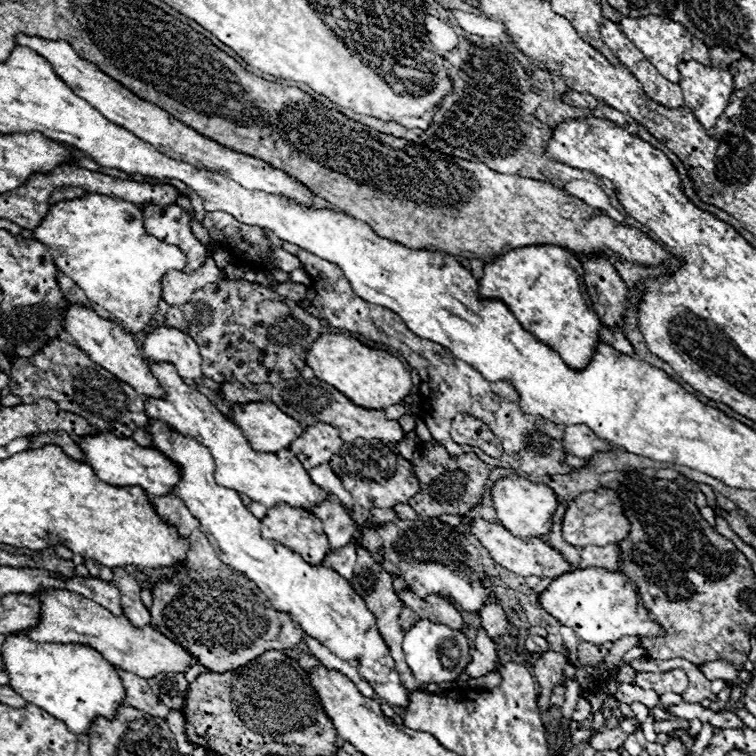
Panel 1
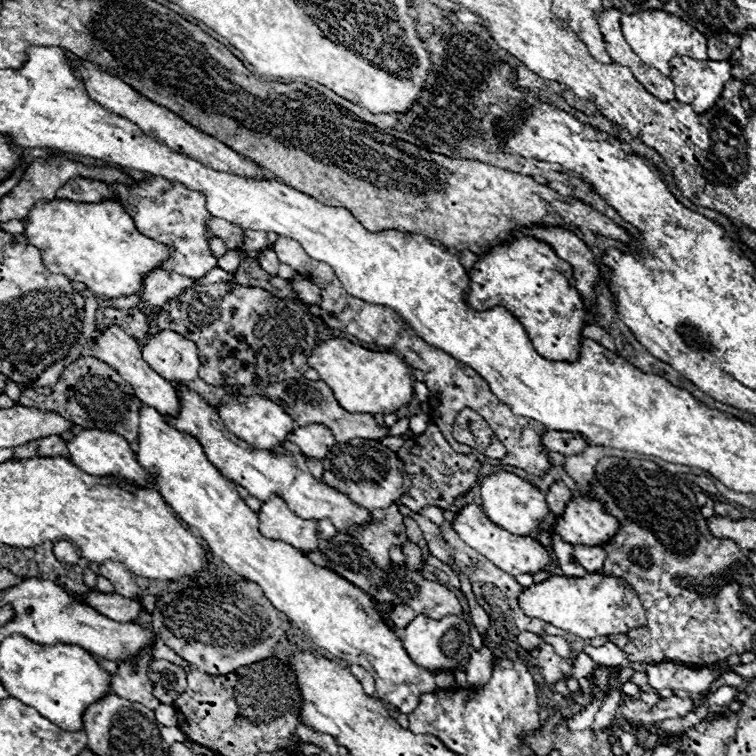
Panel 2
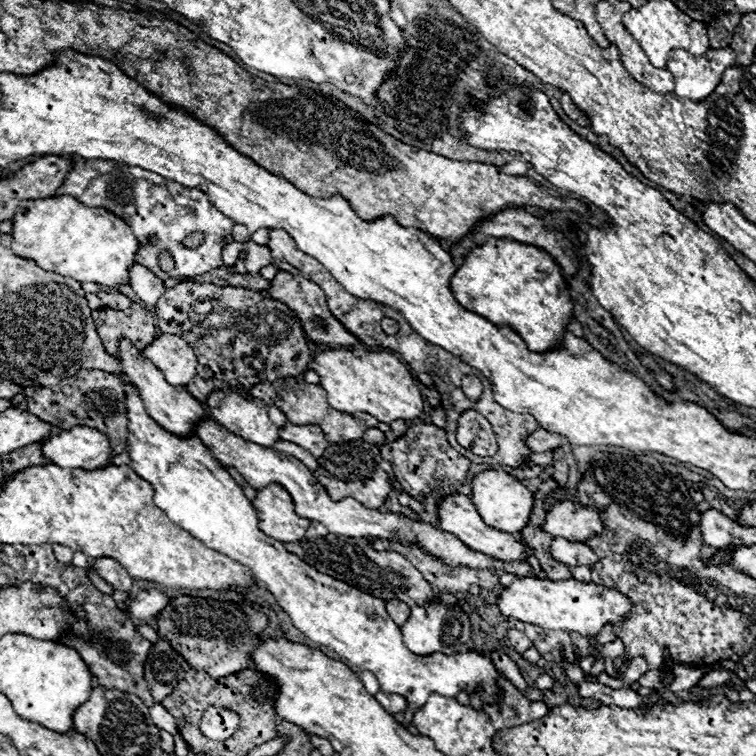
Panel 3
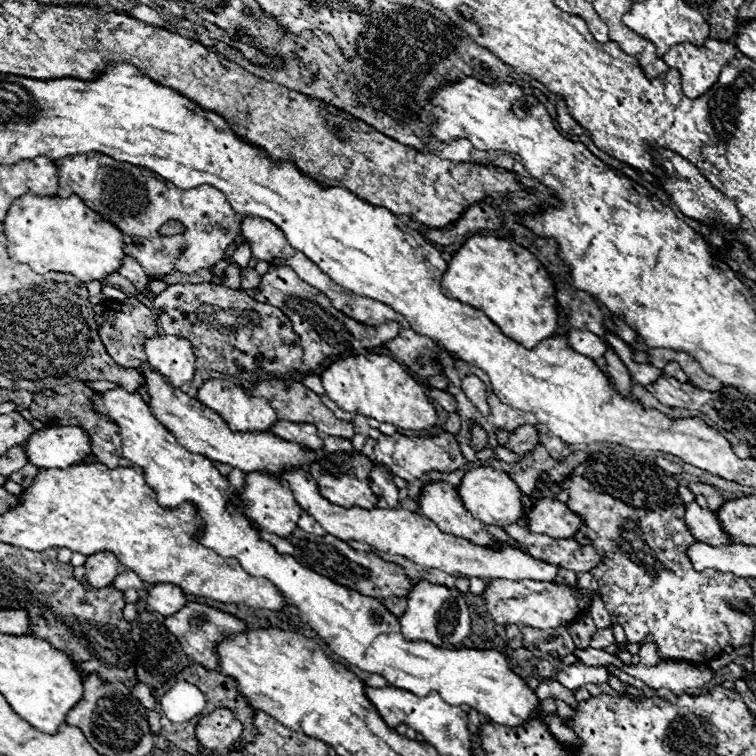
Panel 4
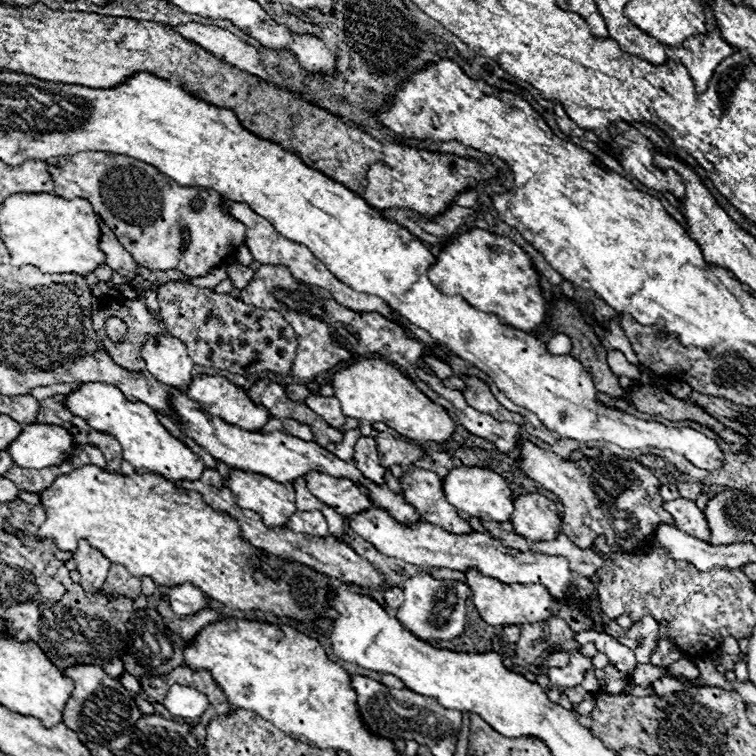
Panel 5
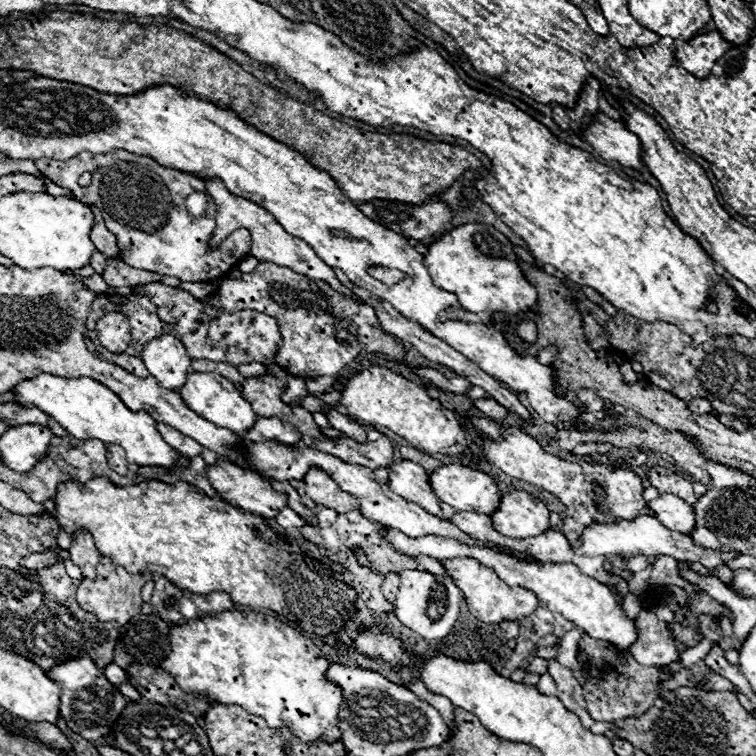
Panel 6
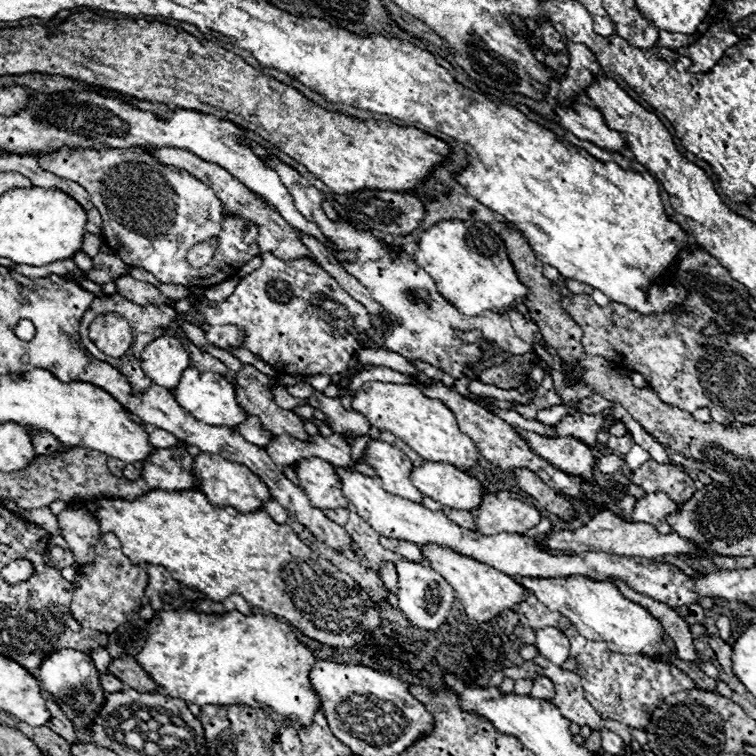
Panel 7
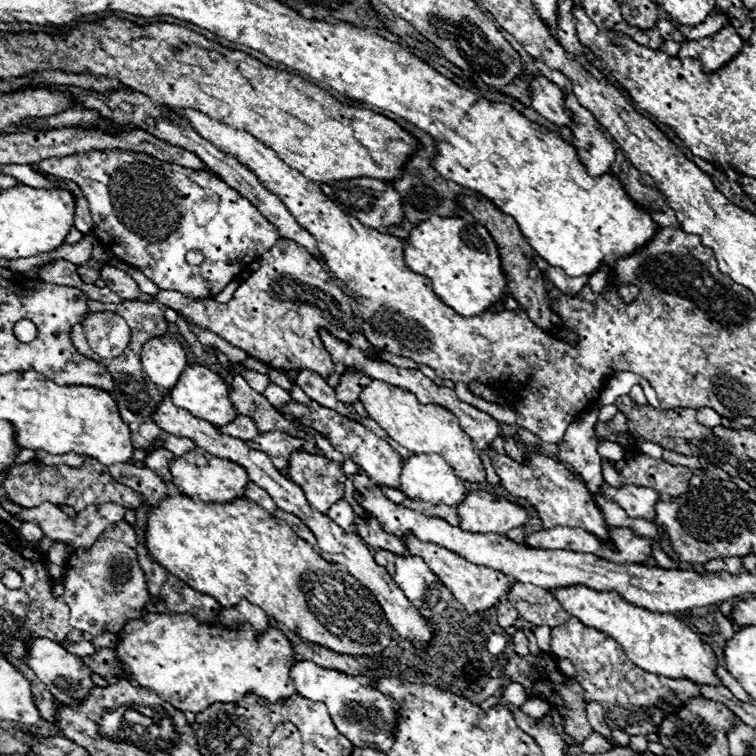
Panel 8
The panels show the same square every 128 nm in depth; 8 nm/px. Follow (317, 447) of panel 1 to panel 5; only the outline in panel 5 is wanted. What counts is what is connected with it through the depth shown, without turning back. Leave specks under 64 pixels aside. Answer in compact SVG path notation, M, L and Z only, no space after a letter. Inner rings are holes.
M270 418L268 426L264 426L264 430L260 432L284 432L284 434L290 434L290 436L296 436L300 440L306 440L306 442L314 442L314 434L312 430L308 428L308 425L300 422L292 422L292 420L280 420L280 418Z

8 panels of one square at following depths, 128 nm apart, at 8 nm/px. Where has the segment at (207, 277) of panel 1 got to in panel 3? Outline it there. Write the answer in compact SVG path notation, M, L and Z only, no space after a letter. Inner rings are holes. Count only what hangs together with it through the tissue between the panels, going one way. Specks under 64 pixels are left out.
M140 264L132 266L130 278L132 278L130 286L138 294L138 298L148 306L156 306L156 300L162 296L162 292L166 292L164 280L156 278L156 274L152 274L148 268L144 268Z

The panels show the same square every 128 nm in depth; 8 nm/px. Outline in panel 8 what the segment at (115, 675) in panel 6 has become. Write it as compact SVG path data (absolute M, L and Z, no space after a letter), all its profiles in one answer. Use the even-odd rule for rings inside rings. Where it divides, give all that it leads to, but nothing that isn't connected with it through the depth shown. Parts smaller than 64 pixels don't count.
M80 642L80 644L72 644L72 646L66 646L64 644L64 648L68 650L68 652L72 652L72 654L78 654L78 656L92 656L98 648L92 644L92 642Z

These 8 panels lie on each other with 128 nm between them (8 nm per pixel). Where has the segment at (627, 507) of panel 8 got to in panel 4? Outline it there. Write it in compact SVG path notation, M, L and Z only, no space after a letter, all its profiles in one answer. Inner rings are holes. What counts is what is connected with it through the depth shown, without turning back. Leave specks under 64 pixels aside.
M696 502L686 504L686 522L696 540L710 544L710 546L722 546L732 544L732 538L722 530L718 516L712 510L700 508Z

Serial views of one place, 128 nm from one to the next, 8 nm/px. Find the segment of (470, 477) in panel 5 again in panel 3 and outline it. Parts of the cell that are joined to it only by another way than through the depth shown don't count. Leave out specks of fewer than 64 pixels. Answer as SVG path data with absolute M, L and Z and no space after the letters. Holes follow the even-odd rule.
M484 470L474 476L472 480L472 504L476 506L478 514L484 518L484 522L496 530L504 530L508 534L520 534L524 526L530 522L532 506L534 506L534 494L514 476L506 474L504 470Z

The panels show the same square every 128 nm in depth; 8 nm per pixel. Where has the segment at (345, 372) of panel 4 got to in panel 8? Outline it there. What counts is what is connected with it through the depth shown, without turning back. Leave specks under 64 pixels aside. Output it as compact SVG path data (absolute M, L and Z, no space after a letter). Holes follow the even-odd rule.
M372 380L360 394L360 402L366 408L368 418L378 422L380 428L388 432L398 444L408 448L412 454L440 454L458 474L458 478L468 482L484 482L486 472L480 460L480 454L474 448L474 442L458 426L458 420L446 408L438 404L420 404L416 396L404 388Z

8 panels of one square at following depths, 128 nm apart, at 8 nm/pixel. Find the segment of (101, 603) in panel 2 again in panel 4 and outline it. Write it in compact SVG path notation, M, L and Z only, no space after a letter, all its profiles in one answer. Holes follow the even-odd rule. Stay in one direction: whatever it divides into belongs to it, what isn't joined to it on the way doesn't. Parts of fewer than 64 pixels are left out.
M156 584L152 590L148 590L144 602L146 602L146 608L150 612L170 616L186 604L186 598L184 598L184 592L178 586Z

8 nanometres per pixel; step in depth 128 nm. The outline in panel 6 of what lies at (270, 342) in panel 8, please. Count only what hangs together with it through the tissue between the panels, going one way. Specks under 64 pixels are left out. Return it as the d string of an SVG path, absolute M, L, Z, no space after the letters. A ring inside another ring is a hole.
M260 262L254 272L244 274L240 280L221 278L217 285L222 310L232 312L248 308L278 318L284 346L276 360L292 376L334 376L342 366L350 364L364 352L382 352L386 358L398 362L404 362L406 358L400 338L390 336L380 328L372 306L344 300L326 282L314 282L290 268Z

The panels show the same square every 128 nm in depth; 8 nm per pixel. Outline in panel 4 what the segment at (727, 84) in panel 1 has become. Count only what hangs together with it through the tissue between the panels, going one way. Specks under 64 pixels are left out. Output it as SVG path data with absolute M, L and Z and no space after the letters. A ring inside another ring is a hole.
M708 38L704 46L672 46L662 60L680 72L682 92L688 98L698 98L714 86L722 66L736 58L736 54L738 48L732 42Z

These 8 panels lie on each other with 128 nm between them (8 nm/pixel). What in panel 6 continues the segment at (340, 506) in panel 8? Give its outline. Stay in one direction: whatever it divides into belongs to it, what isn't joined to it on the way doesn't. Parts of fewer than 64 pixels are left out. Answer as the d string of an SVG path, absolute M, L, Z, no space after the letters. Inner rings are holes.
M320 506L318 512L316 512L316 520L318 520L316 528L328 528L328 526L332 526L332 522L336 520L337 516L338 513L334 512L334 510Z

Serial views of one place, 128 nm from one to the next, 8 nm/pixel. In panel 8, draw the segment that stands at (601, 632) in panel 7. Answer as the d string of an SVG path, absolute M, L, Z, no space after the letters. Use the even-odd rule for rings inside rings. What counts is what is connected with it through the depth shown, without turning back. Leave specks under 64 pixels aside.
M566 586L550 592L570 616L618 642L636 666L668 678L690 678L694 684L720 684L714 674L716 654L712 652L710 644L700 640L700 636L674 614L660 614L634 606L614 590L598 592L588 586Z

